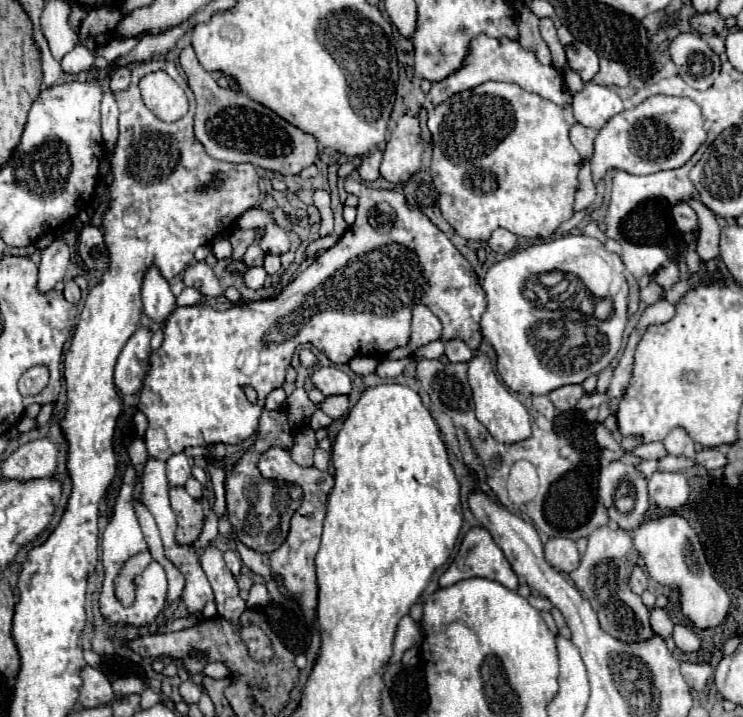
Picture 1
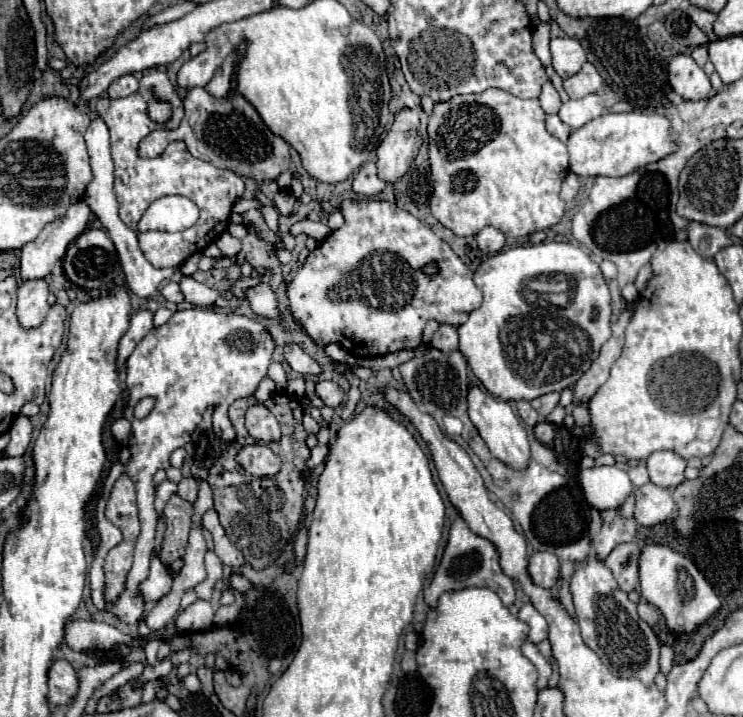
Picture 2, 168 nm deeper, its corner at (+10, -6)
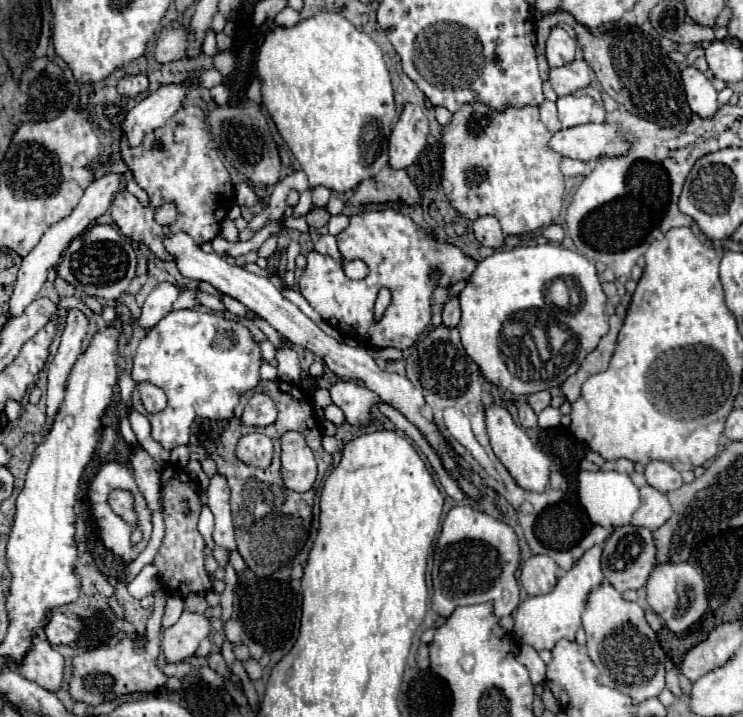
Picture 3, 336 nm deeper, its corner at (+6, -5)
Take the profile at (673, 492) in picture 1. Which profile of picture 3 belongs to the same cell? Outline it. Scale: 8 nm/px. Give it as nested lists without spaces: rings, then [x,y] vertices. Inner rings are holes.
[[[645,486],[645,488],[641,488],[641,506],[635,512],[631,524],[649,528],[653,532],[659,526],[663,526],[671,514],[673,514],[673,510],[671,510],[667,496],[657,492],[651,486]]]

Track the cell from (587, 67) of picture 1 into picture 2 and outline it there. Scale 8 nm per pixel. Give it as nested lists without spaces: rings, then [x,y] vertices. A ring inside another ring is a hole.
[[[571,37],[551,39],[551,55],[553,55],[553,69],[559,73],[561,79],[569,79],[571,75],[579,73],[583,63],[587,61],[579,41]]]

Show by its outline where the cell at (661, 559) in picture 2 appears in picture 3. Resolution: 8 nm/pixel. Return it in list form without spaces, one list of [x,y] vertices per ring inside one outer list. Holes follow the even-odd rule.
[[[689,562],[655,566],[647,582],[647,602],[653,612],[665,622],[665,626],[675,634],[683,634],[685,630],[689,630],[709,608],[707,586],[703,582],[703,576]]]

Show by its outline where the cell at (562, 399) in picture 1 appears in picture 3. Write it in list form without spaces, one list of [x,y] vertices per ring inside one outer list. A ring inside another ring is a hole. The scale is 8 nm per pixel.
[[[541,390],[541,392],[535,392],[535,394],[529,394],[527,402],[529,402],[529,406],[531,406],[535,412],[541,412],[543,408],[549,406],[549,402],[551,402],[551,394],[549,394],[547,390]]]

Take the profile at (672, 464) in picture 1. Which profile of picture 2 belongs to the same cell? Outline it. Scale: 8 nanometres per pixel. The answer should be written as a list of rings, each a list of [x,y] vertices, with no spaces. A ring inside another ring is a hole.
[[[617,463],[617,467],[621,467],[621,469],[629,475],[629,479],[631,479],[633,487],[641,487],[641,485],[649,483],[649,473],[647,473],[647,469],[645,469],[645,465],[643,465],[643,463],[639,463],[639,465]]]

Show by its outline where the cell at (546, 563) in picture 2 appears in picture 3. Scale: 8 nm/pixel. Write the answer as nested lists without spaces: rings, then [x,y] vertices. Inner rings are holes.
[[[545,554],[531,556],[527,562],[523,562],[519,580],[529,596],[549,594],[557,584],[557,564]]]

